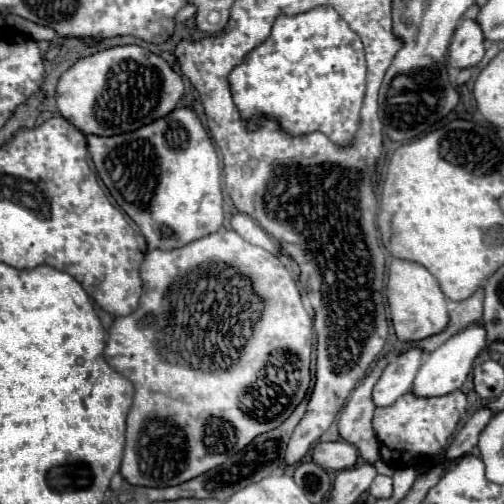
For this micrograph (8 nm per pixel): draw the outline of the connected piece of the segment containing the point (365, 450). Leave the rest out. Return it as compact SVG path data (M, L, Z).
M381 357L373 371L353 389L347 405L341 411L339 419L339 435L347 443L355 445L359 449L359 455L363 461L371 461L371 465L379 459L379 443L375 437L375 431L371 427L375 403L371 399L373 387L379 381L383 369L387 365L387 359Z

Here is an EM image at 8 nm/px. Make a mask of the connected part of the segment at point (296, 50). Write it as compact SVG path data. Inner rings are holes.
M315 7L311 11L305 11L301 15L293 15L293 17L279 17L273 25L273 31L269 35L269 39L259 45L253 53L247 55L245 63L241 63L239 67L233 69L233 73L229 75L229 81L231 81L231 93L233 93L233 101L235 105L239 107L241 115L245 119L257 119L261 115L269 115L269 117L275 117L281 127L291 133L291 135L301 135L301 133L311 133L311 131L321 131L325 133L333 143L337 145L349 145L355 131L359 129L359 111L361 111L361 105L363 105L363 97L365 97L365 71L367 71L367 65L365 65L365 53L363 53L363 43L361 39L349 29L349 25L339 17L339 13L333 9L333 7Z

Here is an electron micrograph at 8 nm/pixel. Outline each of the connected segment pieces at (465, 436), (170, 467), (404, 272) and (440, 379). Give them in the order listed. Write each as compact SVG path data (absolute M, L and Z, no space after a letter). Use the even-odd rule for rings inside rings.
M487 407L477 409L471 415L471 419L465 423L465 427L457 433L457 437L453 439L453 443L449 445L447 459L457 459L457 457L463 457L465 453L471 453L473 447L477 445L477 441L479 441L479 433L485 429L485 425L489 423L491 415L493 413Z
M217 231L181 249L149 251L141 263L141 279L143 279L143 295L139 299L139 307L131 315L117 317L113 321L109 329L109 341L105 345L105 361L111 365L111 369L127 377L135 387L135 399L127 417L127 443L125 443L125 455L121 463L121 475L133 485L169 487L169 485L185 483L209 469L223 465L223 461L227 461L235 451L241 451L257 435L279 427L293 413L293 409L297 407L295 389L303 389L303 385L309 385L309 379L311 379L309 361L311 361L311 349L313 349L313 321L311 321L311 315L305 311L299 287L295 279L289 275L289 271L285 269L285 265L279 265L279 259L273 253L249 245L235 231Z
M393 259L389 265L389 283L387 283L387 299L391 309L391 319L395 333L401 341L417 341L431 337L447 327L447 299L439 289L437 279L419 263Z
M475 321L475 325L469 325L467 329L455 333L453 337L449 337L439 349L431 351L417 377L415 377L415 383L413 383L413 393L417 397L439 397L439 395L447 395L455 389L461 389L461 385L465 383L471 367L473 367L473 361L475 357L487 349L487 331L483 329L483 323L481 321Z

